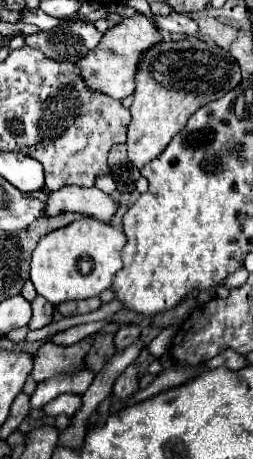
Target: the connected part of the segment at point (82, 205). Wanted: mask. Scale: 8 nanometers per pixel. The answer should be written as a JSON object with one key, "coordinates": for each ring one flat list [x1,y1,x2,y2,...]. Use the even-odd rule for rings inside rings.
{"coordinates":[[64,186,56,192,50,192,46,202,46,216,58,216,62,212,80,212,88,218,110,222,110,218,118,212,118,202,100,192,98,188,80,188,80,186]]}

